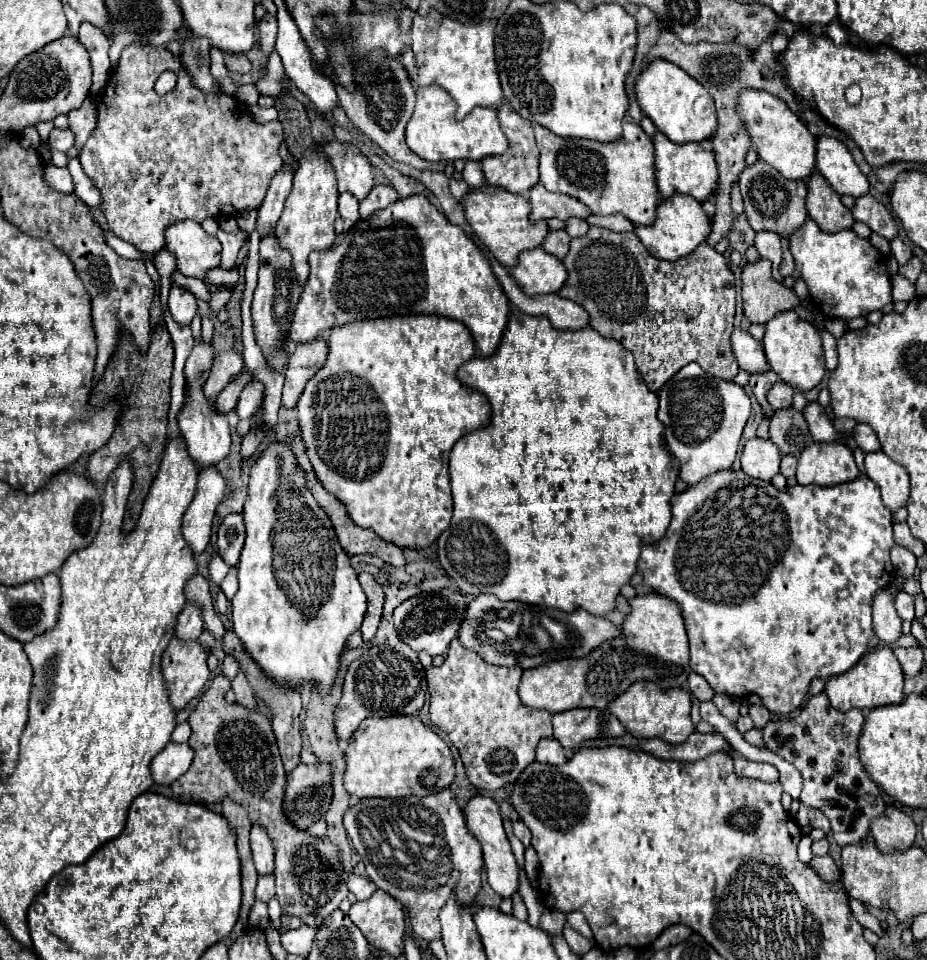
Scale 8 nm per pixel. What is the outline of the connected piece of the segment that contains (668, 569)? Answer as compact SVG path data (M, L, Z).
M720 470L704 480L688 486L684 492L676 492L670 500L672 520L664 538L644 546L638 560L638 570L644 578L644 584L650 586L656 594L670 598L678 604L688 638L690 638L690 668L704 676L708 684L718 694L728 694L734 698L744 698L748 694L758 694L762 704L774 714L794 712L806 696L808 684L812 678L830 678L852 668L862 654L876 648L880 642L872 632L872 600L878 590L886 588L894 578L894 566L890 562L890 550L894 548L892 540L892 512L880 500L880 488L868 478L858 476L852 482L820 487L817 485L786 486L788 490L778 490L770 482L756 480L746 476L742 470Z

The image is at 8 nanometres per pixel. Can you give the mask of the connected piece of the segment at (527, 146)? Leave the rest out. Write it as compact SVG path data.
M504 102L496 112L498 112L502 132L508 138L508 150L500 156L490 156L490 158L482 160L482 170L484 170L486 182L500 186L500 188L506 188L506 190L516 192L516 194L524 194L538 182L538 148L536 148L534 134L532 134L532 122L520 118L510 108L508 102Z

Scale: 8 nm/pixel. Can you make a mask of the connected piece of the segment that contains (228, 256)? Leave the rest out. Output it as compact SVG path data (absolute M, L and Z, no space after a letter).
M218 232L218 240L222 242L222 260L220 260L220 268L224 270L232 270L238 258L238 250L242 246L242 242L246 240L246 232L238 232L238 234L226 234L226 232Z

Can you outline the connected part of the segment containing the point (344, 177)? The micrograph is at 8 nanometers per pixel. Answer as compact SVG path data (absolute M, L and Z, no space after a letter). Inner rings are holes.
M340 142L322 144L322 154L334 168L338 190L352 192L358 200L362 200L374 186L374 172L366 156L354 148Z

